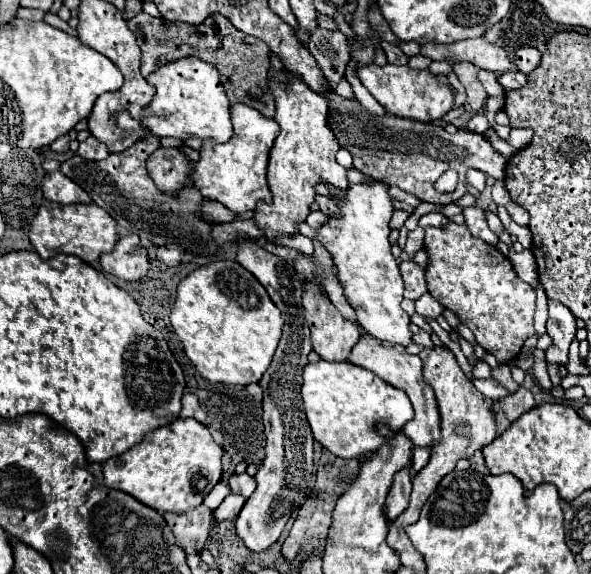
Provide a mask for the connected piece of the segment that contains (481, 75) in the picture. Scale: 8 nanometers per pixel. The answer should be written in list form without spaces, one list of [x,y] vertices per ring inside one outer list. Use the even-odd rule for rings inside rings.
[[[478,71],[478,81],[482,83],[482,87],[486,89],[488,95],[504,97],[504,89],[502,89],[502,85],[498,85],[498,79],[496,79],[494,73],[490,73],[490,71]]]

